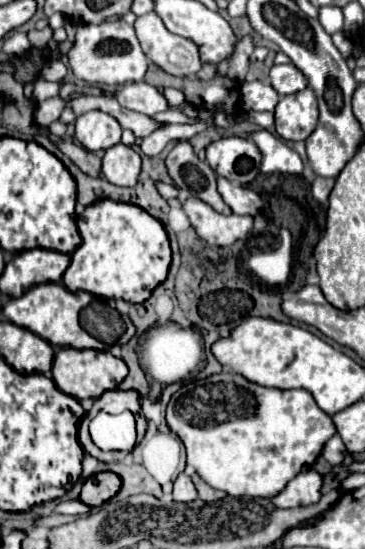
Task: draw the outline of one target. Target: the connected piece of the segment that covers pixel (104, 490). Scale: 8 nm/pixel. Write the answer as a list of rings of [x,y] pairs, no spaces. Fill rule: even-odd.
[[[99,472],[89,478],[79,494],[79,500],[87,506],[101,506],[121,490],[121,478],[113,472]]]

